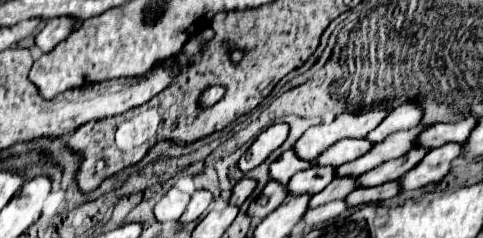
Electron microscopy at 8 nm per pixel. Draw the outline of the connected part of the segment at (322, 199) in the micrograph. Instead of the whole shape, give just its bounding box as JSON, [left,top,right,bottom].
[309,176,357,208]

